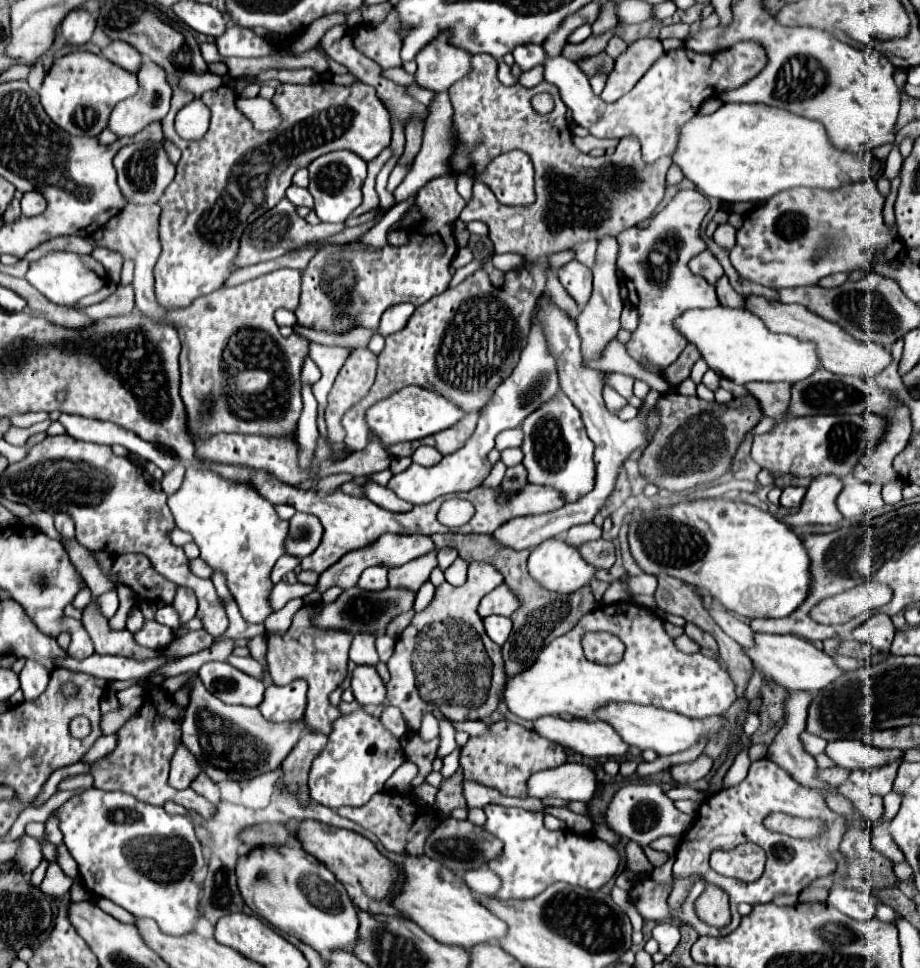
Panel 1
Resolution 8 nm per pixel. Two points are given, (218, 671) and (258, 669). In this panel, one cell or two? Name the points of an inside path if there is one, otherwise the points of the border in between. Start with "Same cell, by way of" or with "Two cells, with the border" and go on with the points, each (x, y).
Two cells, with the border (227, 661), (234, 668), (238, 668), (238, 670), (242, 670), (242, 672), (254, 678), (263, 680)

